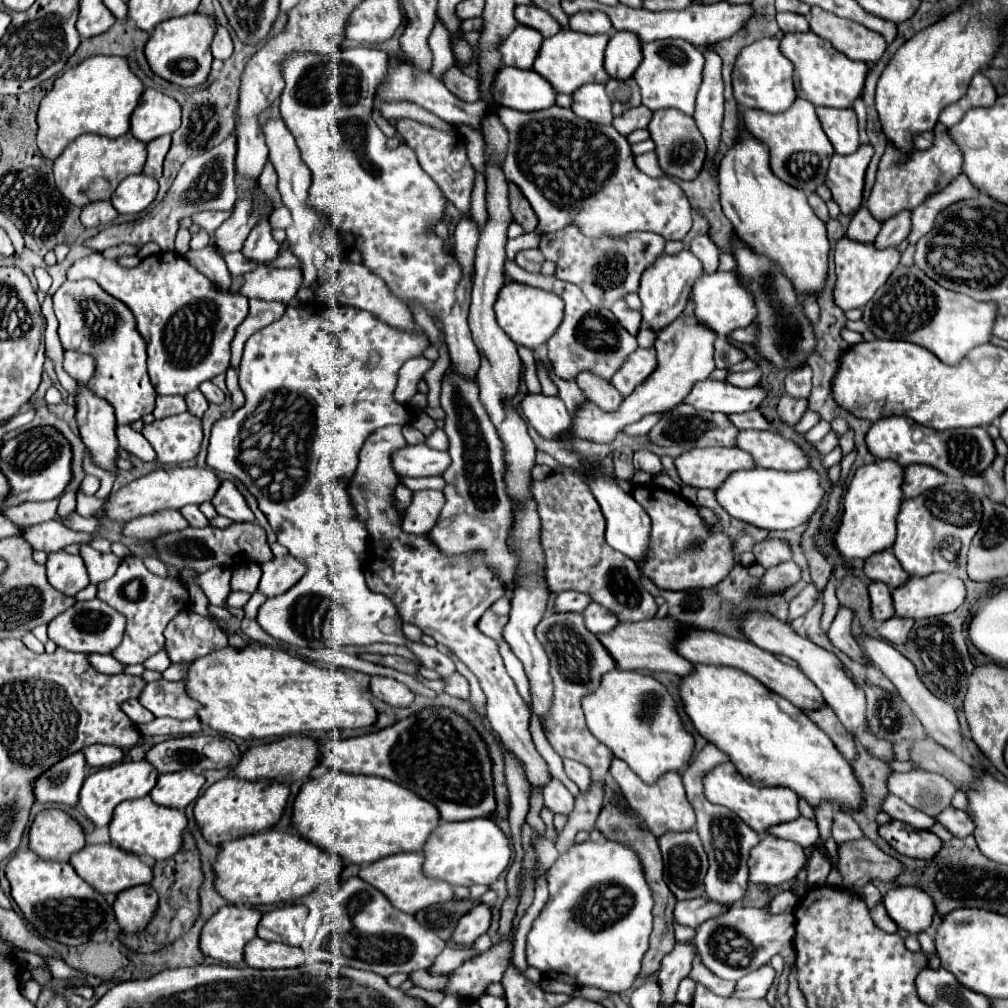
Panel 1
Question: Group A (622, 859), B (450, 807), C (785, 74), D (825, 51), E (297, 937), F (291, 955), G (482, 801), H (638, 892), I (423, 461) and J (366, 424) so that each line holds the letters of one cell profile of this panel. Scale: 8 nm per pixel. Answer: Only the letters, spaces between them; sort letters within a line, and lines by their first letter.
A H
B G
C
D
E
F
I
J

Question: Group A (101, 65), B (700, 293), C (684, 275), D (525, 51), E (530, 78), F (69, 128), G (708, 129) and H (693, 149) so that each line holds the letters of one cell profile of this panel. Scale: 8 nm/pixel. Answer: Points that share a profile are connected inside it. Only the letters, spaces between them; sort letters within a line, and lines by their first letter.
A F
B
C
D
E
G
H

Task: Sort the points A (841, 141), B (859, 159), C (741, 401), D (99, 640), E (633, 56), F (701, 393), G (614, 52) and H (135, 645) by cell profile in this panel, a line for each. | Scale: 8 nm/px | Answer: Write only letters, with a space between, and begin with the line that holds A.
A
B
C F
D
E G
H

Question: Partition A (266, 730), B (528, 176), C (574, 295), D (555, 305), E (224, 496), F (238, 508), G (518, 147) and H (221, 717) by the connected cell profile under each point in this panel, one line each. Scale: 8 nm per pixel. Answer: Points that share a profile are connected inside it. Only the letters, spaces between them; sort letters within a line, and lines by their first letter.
A H
B G
C
D
E F

